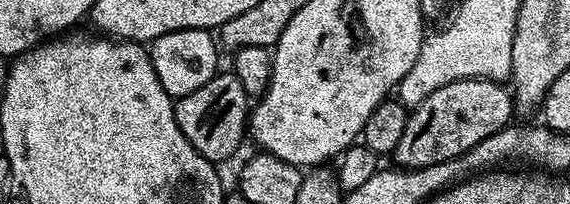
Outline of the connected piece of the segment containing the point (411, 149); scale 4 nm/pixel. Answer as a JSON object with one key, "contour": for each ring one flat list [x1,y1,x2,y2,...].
{"contour":[[470,78,454,81,437,88,408,115,405,130,399,143,391,153,394,165,404,170,425,168,431,164,444,163,445,160,464,154,493,132,502,130,512,121,515,102,512,93,498,82]]}

